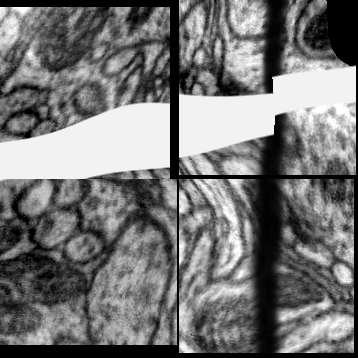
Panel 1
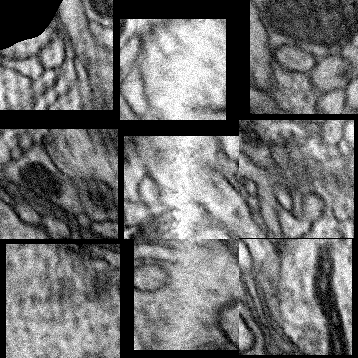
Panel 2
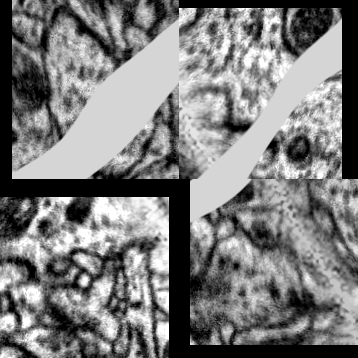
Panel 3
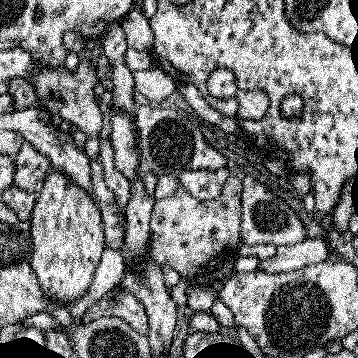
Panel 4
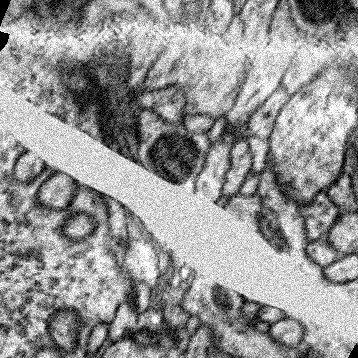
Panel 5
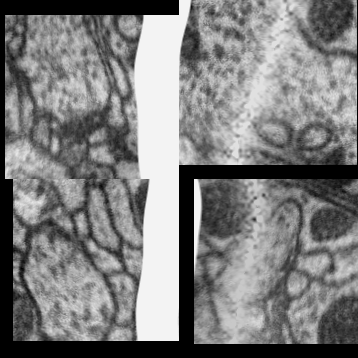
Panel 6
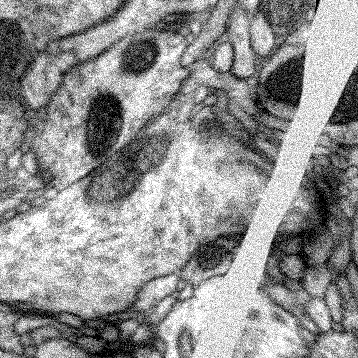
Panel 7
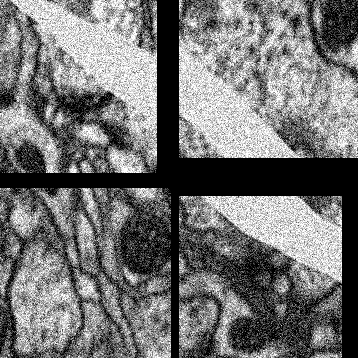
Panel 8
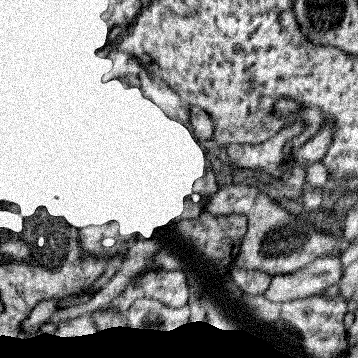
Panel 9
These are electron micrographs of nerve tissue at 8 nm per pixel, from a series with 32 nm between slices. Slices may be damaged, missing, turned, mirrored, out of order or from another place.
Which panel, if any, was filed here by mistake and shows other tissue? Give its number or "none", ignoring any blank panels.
7

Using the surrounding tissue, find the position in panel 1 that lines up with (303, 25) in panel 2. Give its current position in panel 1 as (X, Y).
(55, 277)

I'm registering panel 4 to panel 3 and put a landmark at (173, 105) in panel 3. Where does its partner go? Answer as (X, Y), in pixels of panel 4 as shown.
(119, 226)

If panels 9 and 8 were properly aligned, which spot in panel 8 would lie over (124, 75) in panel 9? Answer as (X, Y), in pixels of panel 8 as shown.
(93, 144)

